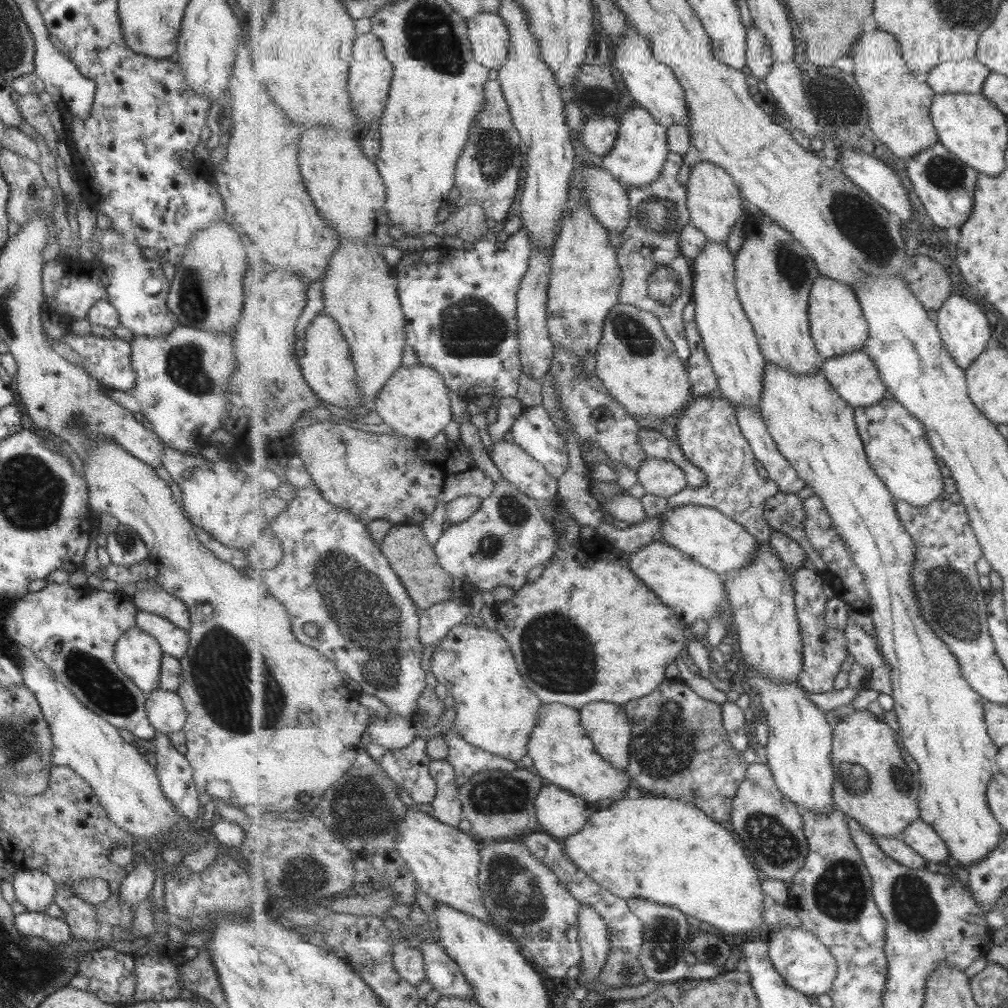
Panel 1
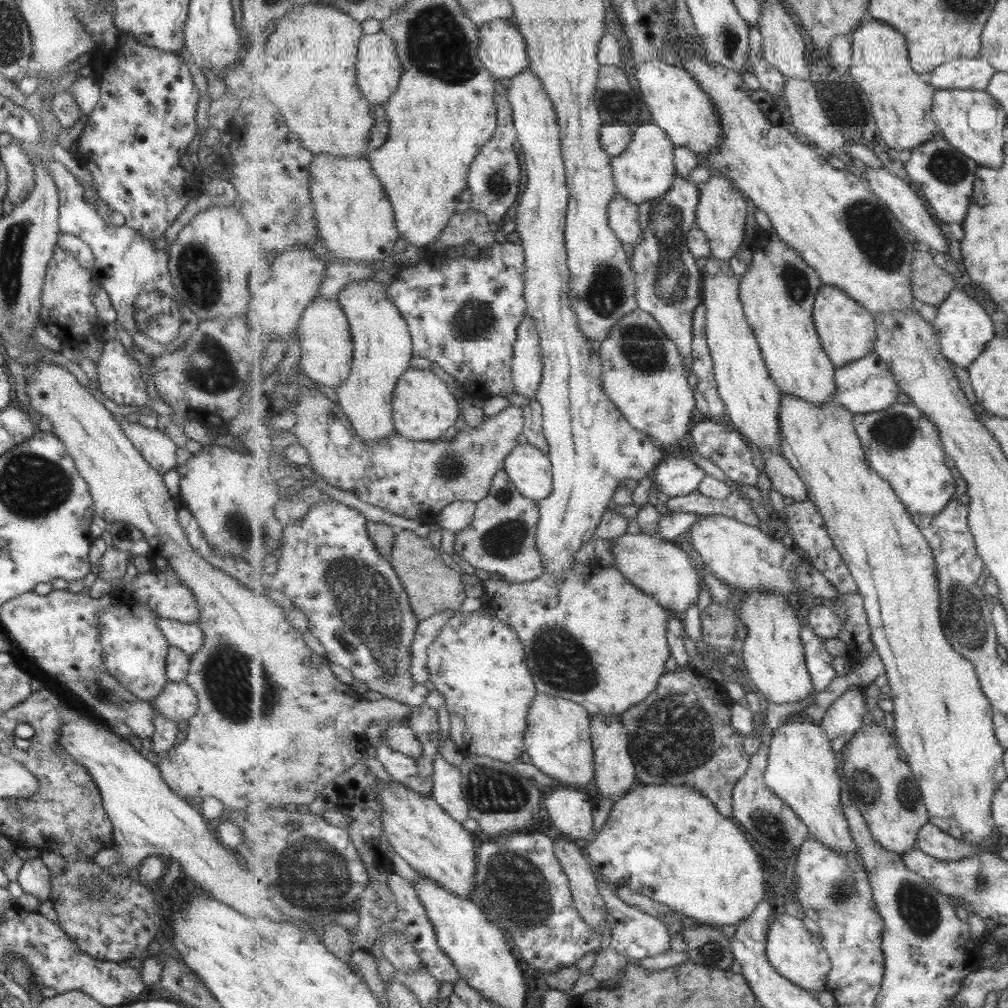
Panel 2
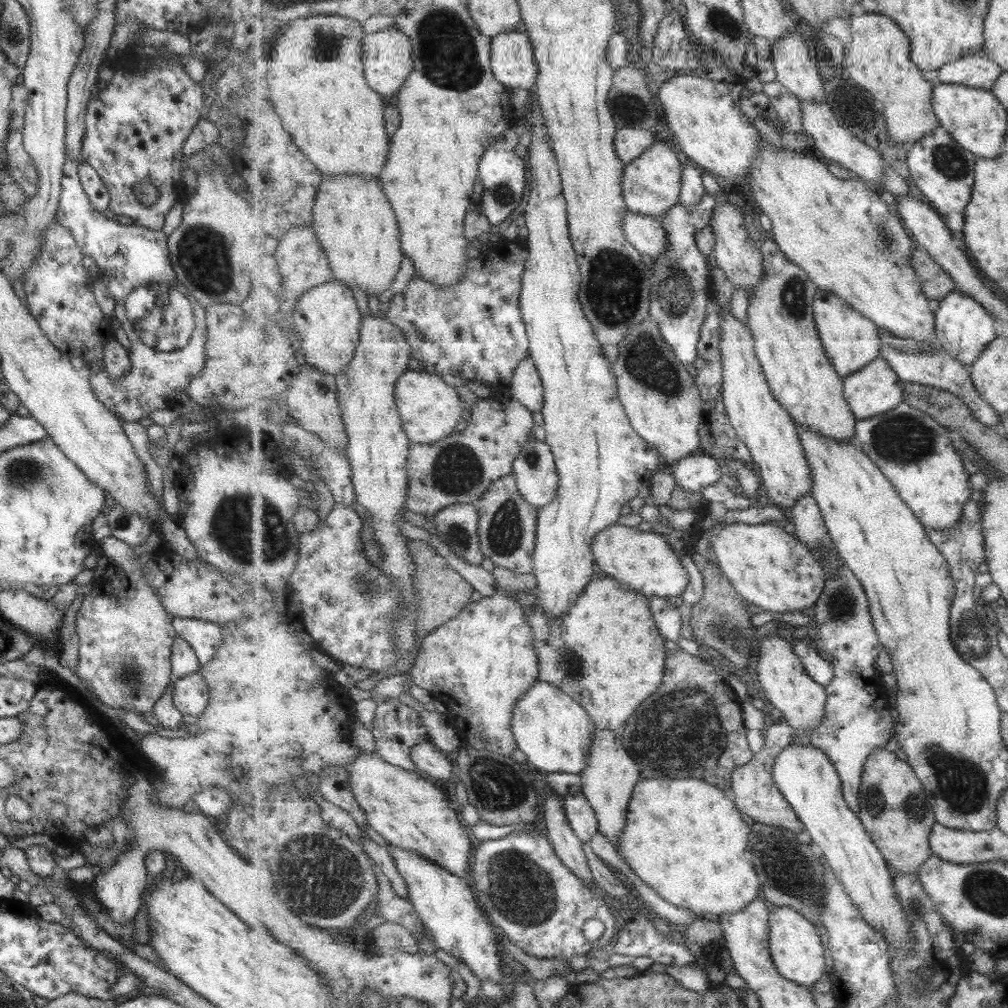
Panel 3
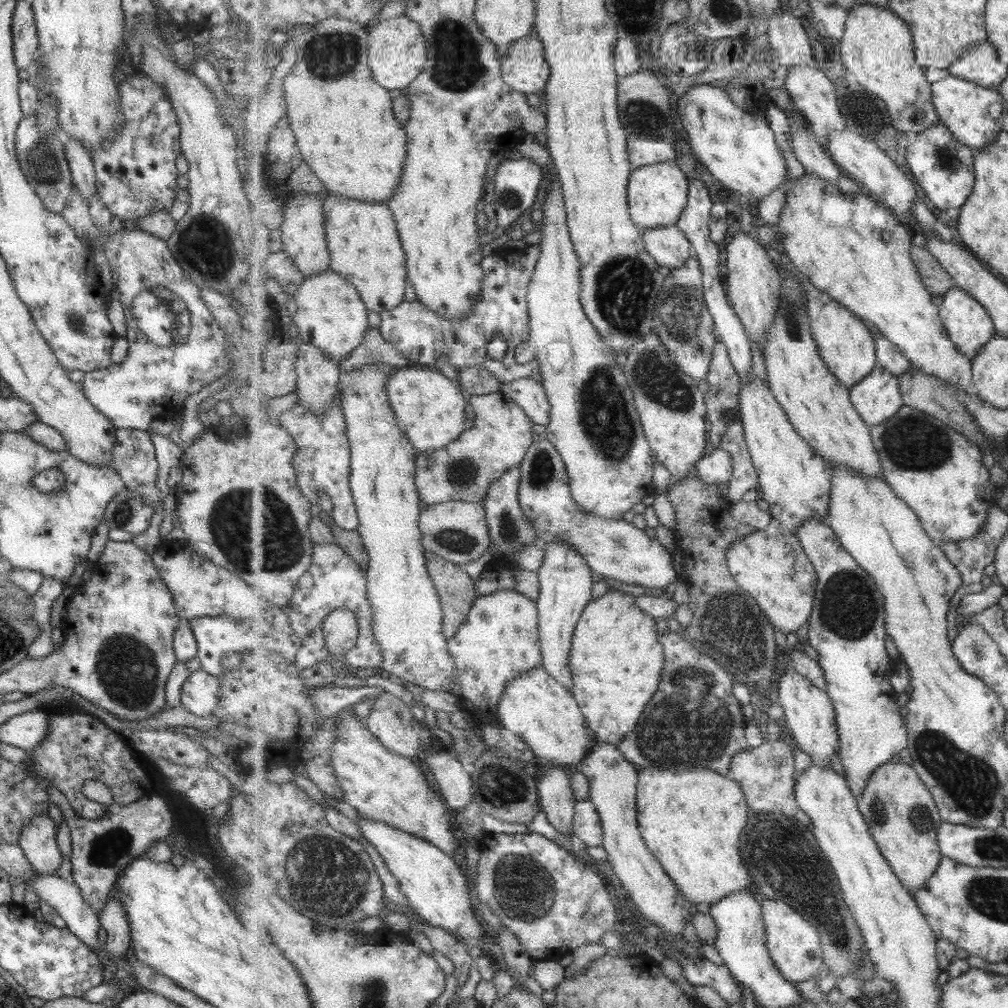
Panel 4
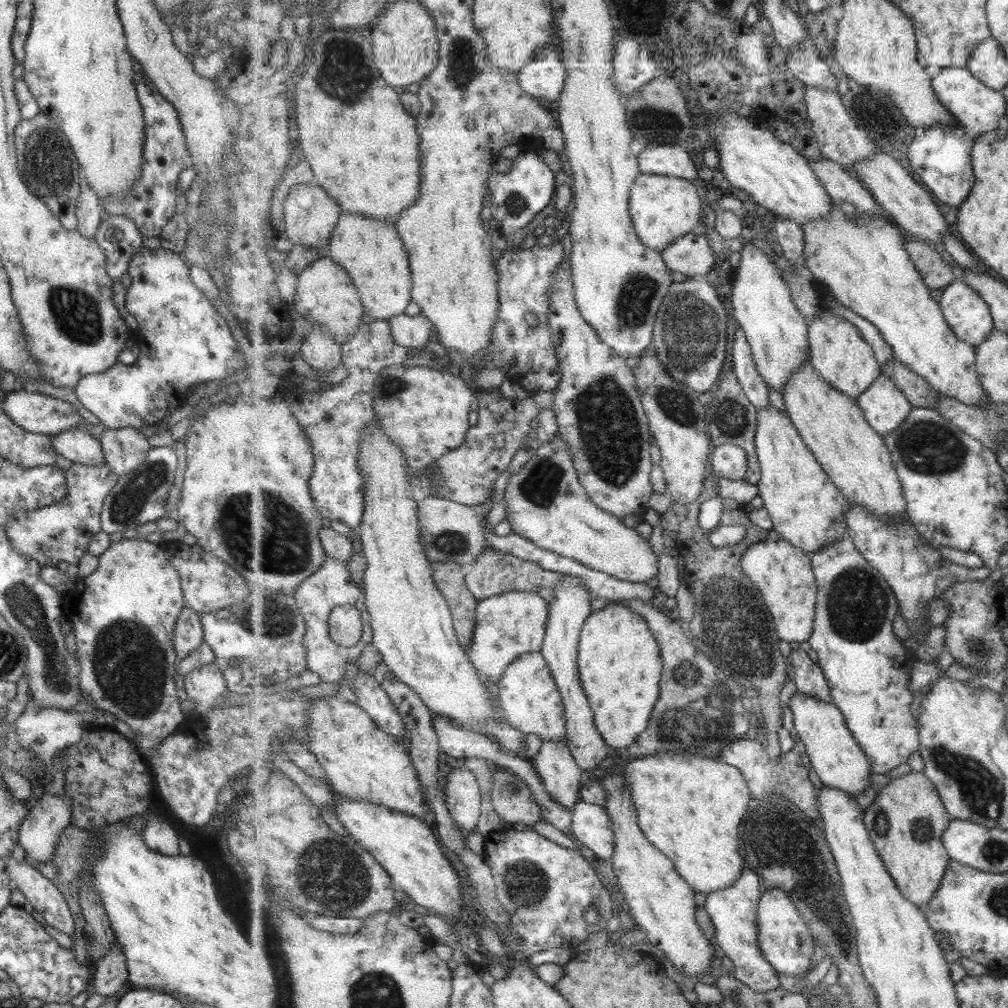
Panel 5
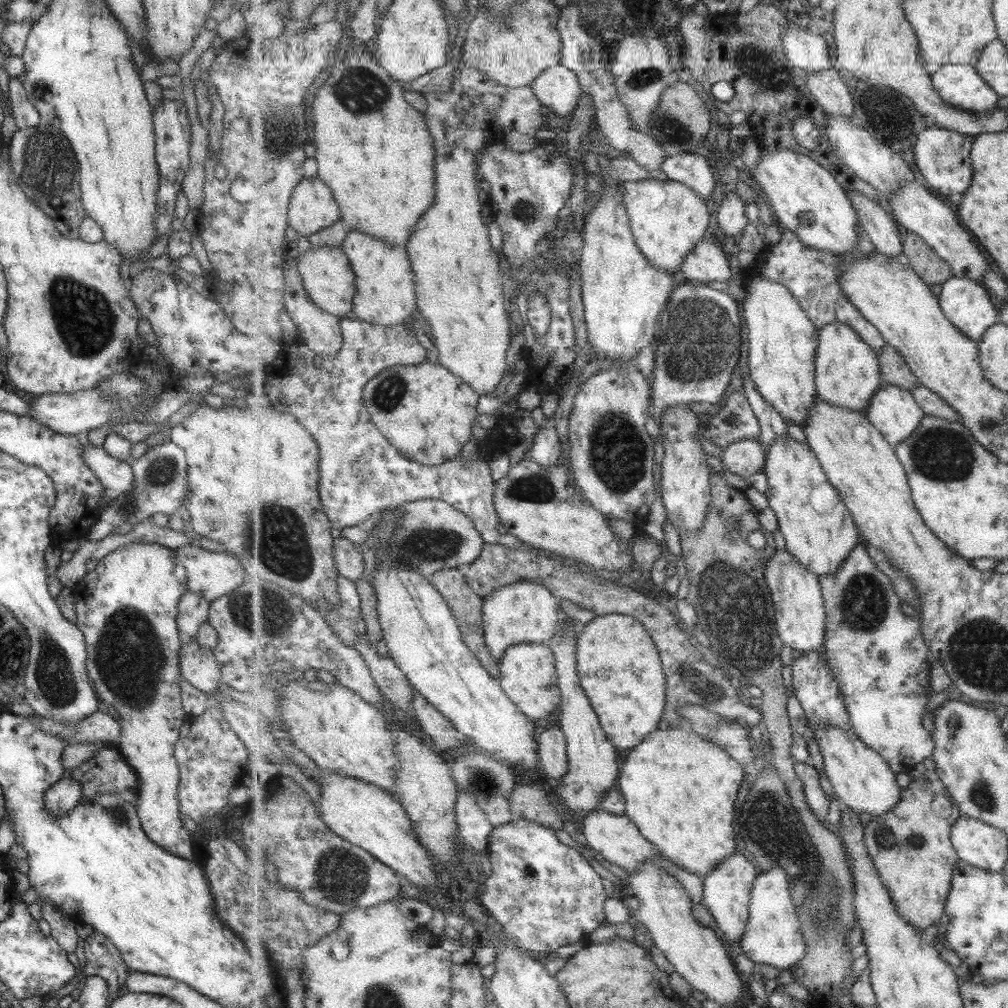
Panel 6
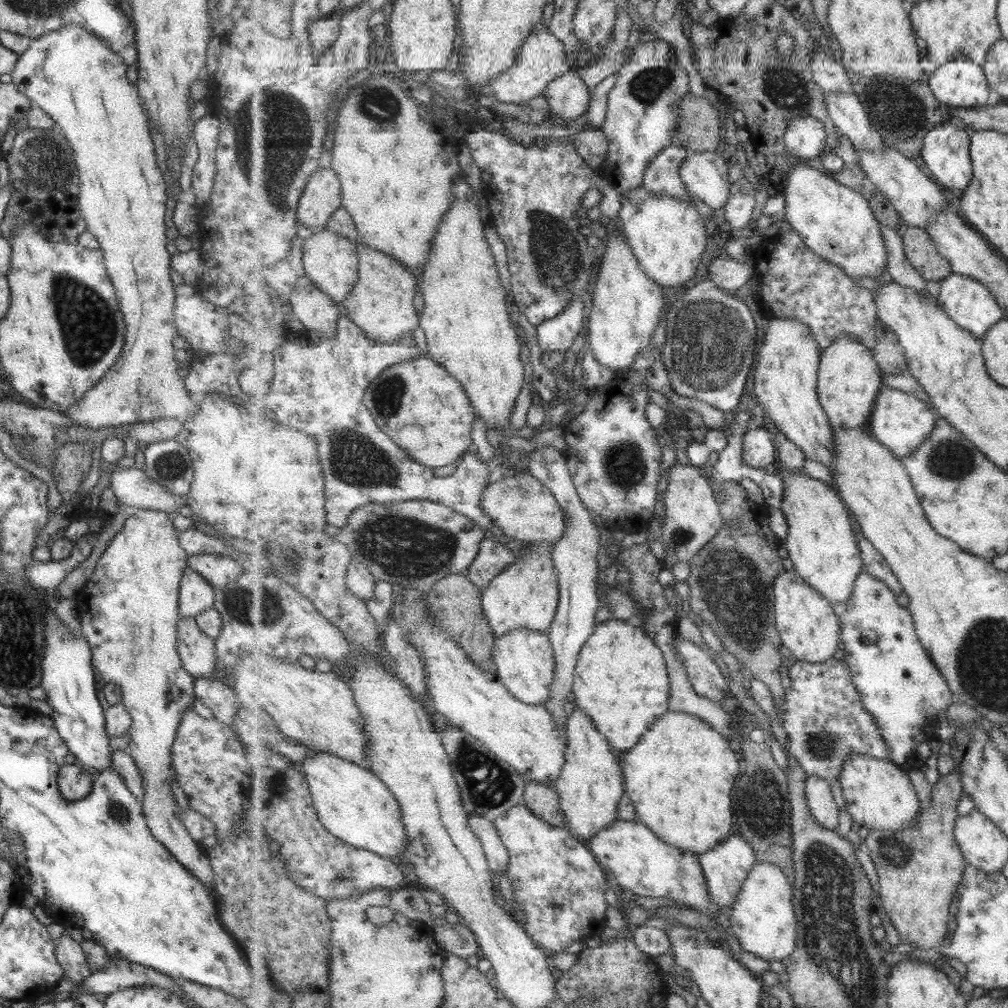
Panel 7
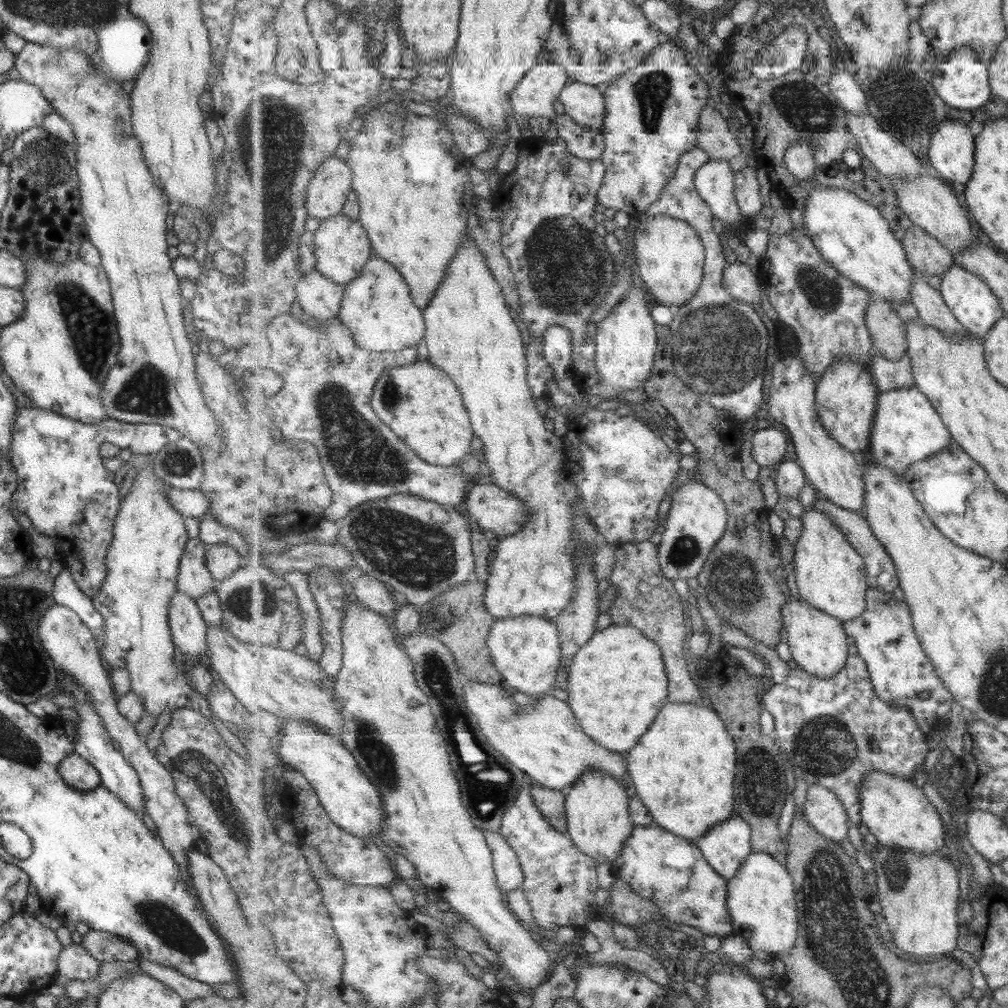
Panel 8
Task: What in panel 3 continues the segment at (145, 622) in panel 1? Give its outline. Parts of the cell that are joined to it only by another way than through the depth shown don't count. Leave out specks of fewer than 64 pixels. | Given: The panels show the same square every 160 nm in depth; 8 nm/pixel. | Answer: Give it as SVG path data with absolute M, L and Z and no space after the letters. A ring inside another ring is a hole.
M195 618L171 619L176 637L191 648L200 665L209 662L223 640L222 629L217 623L203 622Z

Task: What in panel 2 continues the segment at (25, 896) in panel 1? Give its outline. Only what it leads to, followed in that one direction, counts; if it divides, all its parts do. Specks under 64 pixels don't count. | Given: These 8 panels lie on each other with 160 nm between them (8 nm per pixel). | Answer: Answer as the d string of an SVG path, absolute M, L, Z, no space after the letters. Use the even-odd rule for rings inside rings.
M37 856L22 862L21 868L17 872L16 881L23 893L35 897L43 906L44 903L51 901L51 878L48 868Z

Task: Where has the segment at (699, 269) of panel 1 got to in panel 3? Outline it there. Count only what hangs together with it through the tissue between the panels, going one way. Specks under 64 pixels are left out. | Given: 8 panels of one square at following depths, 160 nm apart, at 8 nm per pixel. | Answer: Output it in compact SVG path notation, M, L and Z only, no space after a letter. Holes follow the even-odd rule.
M714 267L710 276L712 297L723 304L721 321L721 354L723 361L723 400L727 416L735 427L739 438L749 447L756 461L770 503L789 513L803 496L812 495L814 473L806 457L797 423L790 411L775 398L764 373L762 362L755 350L754 335L750 327L740 322L731 312L731 296L735 284L719 267Z

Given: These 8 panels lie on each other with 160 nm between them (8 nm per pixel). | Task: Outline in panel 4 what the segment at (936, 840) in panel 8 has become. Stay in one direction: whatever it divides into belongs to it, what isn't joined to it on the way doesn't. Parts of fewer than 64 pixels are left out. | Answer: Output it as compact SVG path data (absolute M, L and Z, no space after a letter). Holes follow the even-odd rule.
M789 667L778 680L778 701L781 704L785 725L790 729L791 736L801 750L811 757L812 763L831 769L831 758L838 756L840 751L840 734L834 702L828 692L813 685L795 668Z

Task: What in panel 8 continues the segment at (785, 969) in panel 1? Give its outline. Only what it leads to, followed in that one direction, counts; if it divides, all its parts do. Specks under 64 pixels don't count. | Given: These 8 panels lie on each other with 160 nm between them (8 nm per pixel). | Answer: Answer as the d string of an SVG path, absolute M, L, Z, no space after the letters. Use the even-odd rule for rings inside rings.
M755 852L728 881L727 904L735 925L733 934L745 938L750 947L771 955L791 950L799 938L799 911L795 881L784 863L774 855Z

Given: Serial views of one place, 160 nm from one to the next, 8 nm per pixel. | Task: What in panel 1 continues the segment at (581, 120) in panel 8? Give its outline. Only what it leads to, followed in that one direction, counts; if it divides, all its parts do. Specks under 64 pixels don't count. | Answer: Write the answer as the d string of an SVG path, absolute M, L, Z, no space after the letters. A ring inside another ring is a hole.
M481 13L468 22L475 60L496 71L505 66L511 54L511 32L503 16Z

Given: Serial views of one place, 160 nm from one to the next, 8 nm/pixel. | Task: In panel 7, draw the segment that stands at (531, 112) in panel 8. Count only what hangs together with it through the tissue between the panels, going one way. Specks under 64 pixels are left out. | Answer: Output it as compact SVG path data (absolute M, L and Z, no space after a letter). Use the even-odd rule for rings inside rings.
M548 21L535 26L535 32L523 44L525 46L521 46L521 50L519 50L519 62L515 62L515 66L507 69L502 77L497 77L495 82L491 82L490 87L494 97L500 102L520 105L533 102L536 98L543 97L556 78L573 70L573 66L567 59L566 47L559 38L551 34Z

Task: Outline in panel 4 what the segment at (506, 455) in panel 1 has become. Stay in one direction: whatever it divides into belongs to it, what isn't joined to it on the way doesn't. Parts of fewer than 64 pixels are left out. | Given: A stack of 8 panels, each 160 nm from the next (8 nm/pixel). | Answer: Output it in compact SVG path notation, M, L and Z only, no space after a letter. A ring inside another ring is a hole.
M541 439L534 442L526 457L520 464L522 472L522 480L520 481L519 502L522 503L523 512L527 519L531 521L531 526L537 532L539 540L543 545L551 544L551 542L565 542L573 549L578 551L583 558L586 558L587 564L594 573L600 576L608 577L615 581L627 584L635 584L635 586L643 586L647 588L658 588L667 595L673 584L677 582L677 572L673 568L672 554L665 550L665 546L655 537L647 536L645 530L625 522L625 520L615 520L606 517L599 517L593 513L583 511L575 499L573 499L573 491L570 487L570 473L563 462L562 454L559 454L557 447L553 442Z

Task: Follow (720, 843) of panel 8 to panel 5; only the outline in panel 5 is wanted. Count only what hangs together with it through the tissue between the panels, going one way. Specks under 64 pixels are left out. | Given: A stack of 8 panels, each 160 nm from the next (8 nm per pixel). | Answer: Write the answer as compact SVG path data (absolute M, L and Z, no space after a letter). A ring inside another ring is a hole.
M745 870L739 880L729 888L709 893L704 907L711 915L716 928L716 942L732 961L734 978L756 992L781 989L778 972L760 949L758 906L762 897L761 878L753 870Z

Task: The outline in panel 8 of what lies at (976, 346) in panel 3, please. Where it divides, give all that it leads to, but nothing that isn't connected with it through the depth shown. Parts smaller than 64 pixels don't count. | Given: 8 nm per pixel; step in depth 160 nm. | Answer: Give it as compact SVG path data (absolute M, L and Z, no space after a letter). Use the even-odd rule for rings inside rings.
M955 263L941 276L940 291L958 321L969 328L972 334L978 335L982 339L994 328L998 320L1004 317L1004 310L998 295L977 274L966 270L966 267Z

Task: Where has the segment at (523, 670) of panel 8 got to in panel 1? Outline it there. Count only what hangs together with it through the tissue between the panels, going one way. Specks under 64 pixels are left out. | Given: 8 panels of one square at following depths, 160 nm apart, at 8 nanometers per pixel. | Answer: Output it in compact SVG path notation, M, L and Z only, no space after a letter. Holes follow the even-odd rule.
M559 703L542 705L538 725L531 733L528 755L534 762L532 769L539 773L541 778L546 779L548 783L554 786L563 787L574 795L579 795L594 809L599 806L599 802L606 801L608 798L614 798L617 801L623 799L624 792L628 791L629 785L632 783L626 772L620 771L615 765L607 762L602 754L599 754L590 735L587 734L586 727L582 725L581 709L574 706Z

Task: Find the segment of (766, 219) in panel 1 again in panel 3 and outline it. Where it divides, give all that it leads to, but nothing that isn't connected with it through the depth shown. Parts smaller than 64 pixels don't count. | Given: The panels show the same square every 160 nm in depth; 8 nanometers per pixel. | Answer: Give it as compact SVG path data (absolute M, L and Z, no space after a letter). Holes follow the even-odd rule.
M762 238L759 249L765 257L766 277L763 277L763 282L756 288L754 297L749 300L747 325L754 335L755 350L762 362L771 390L774 391L775 398L790 411L797 424L838 441L854 442L858 419L845 397L843 376L838 373L834 363L827 356L826 346L820 337L814 316L814 300L821 288L811 280L802 266L786 257L773 238Z

